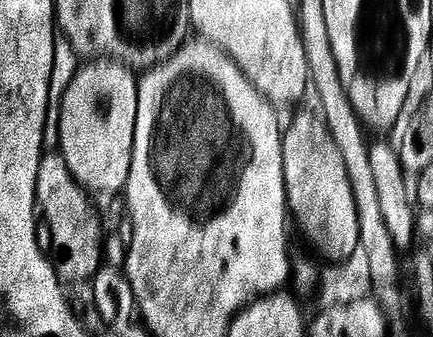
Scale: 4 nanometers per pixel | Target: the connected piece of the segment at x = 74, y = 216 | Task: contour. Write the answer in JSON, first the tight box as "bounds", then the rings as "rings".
{"bounds":[35,150,105,285],"rings":[[[51,150],[43,157],[39,163],[39,177],[35,183],[35,198],[38,207],[41,209],[41,216],[47,219],[47,224],[51,227],[51,248],[53,253],[53,263],[55,273],[59,276],[64,285],[83,284],[94,280],[100,268],[104,267],[104,241],[105,231],[103,224],[99,221],[99,216],[95,213],[95,208],[91,205],[92,197],[73,178],[65,158],[58,151]]]}

